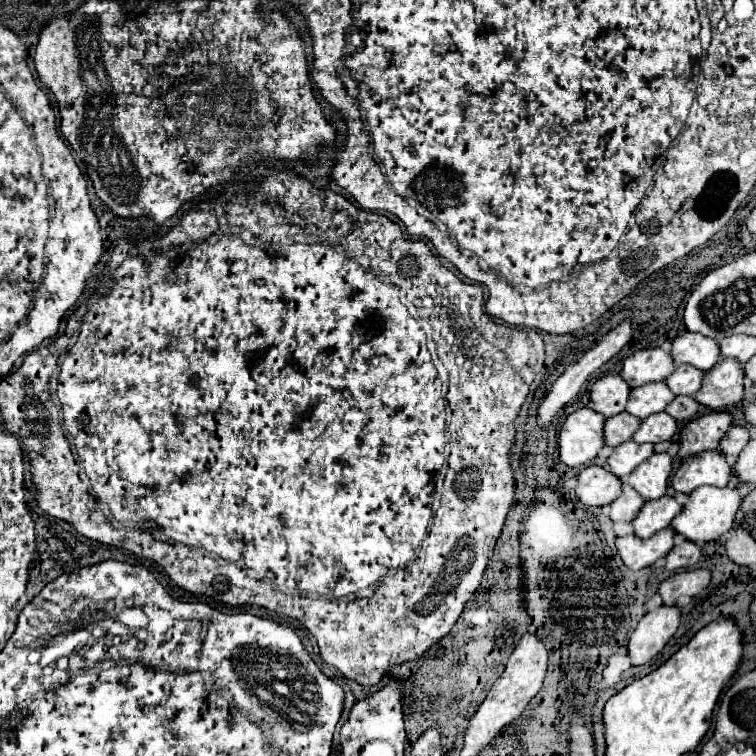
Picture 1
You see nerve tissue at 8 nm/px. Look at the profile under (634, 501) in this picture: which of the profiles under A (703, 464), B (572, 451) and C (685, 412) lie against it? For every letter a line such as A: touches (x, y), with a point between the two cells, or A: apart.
A: apart
B: apart
C: apart

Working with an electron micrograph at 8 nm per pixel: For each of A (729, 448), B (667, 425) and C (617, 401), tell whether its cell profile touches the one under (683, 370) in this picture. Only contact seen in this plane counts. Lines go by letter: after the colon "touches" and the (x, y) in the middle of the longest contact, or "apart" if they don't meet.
A: apart
B: apart
C: apart

